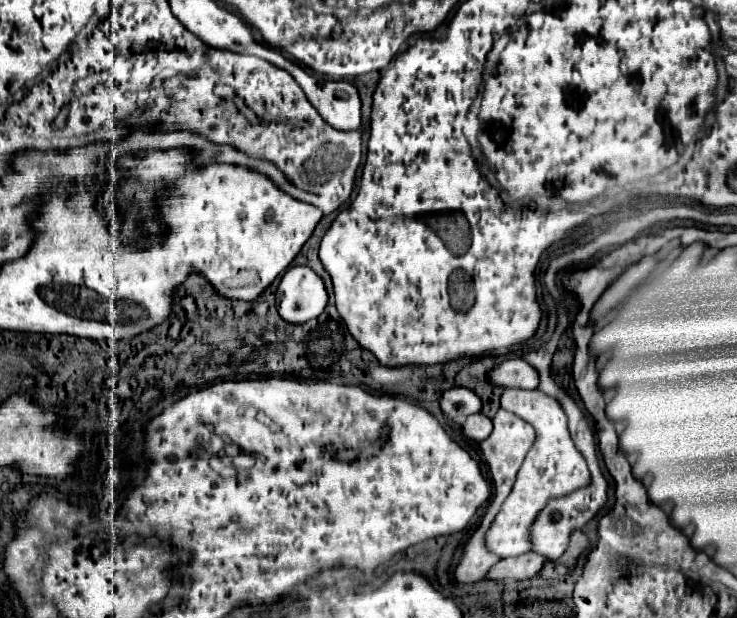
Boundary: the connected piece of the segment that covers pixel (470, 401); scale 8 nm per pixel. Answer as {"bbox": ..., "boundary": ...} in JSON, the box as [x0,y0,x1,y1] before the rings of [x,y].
{"bbox":[439,387,481,425],"boundary":[[[451,387],[443,391],[443,395],[439,397],[439,405],[441,411],[457,425],[461,425],[469,415],[481,411],[481,399],[465,387]]]}

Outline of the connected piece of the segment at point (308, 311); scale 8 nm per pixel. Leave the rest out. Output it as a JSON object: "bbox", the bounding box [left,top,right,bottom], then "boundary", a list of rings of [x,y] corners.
{"bbox":[277,265,327,323],"boundary":[[[307,265],[289,267],[277,285],[277,311],[287,323],[305,323],[323,313],[327,289],[323,279]]]}

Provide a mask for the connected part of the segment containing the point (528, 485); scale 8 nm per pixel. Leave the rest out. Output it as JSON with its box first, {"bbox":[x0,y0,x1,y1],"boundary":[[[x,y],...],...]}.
{"bbox":[485,389,589,557],"boundary":[[[503,389],[501,407],[535,427],[533,447],[527,451],[515,485],[505,499],[501,511],[497,513],[497,519],[493,519],[489,531],[485,533],[485,547],[489,547],[493,555],[515,557],[529,551],[529,525],[533,523],[535,515],[545,507],[545,503],[553,497],[561,497],[579,487],[585,487],[589,483],[589,469],[583,455],[573,445],[567,429],[567,417],[553,397],[537,389]]]}

